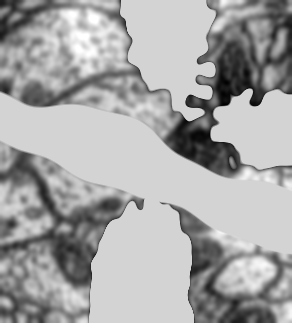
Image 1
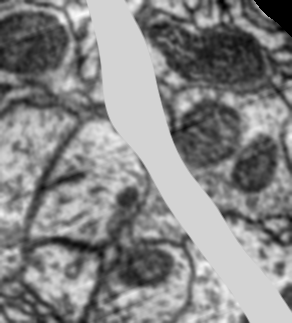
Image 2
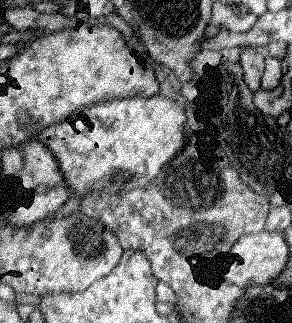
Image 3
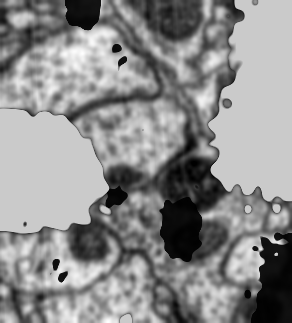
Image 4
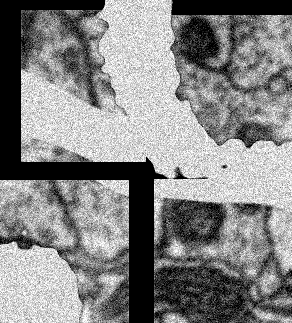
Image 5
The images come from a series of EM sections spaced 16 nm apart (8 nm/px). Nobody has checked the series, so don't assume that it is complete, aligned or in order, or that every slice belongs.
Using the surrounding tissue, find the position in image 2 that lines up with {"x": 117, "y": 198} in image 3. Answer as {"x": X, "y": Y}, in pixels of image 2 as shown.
{"x": 141, "y": 214}

